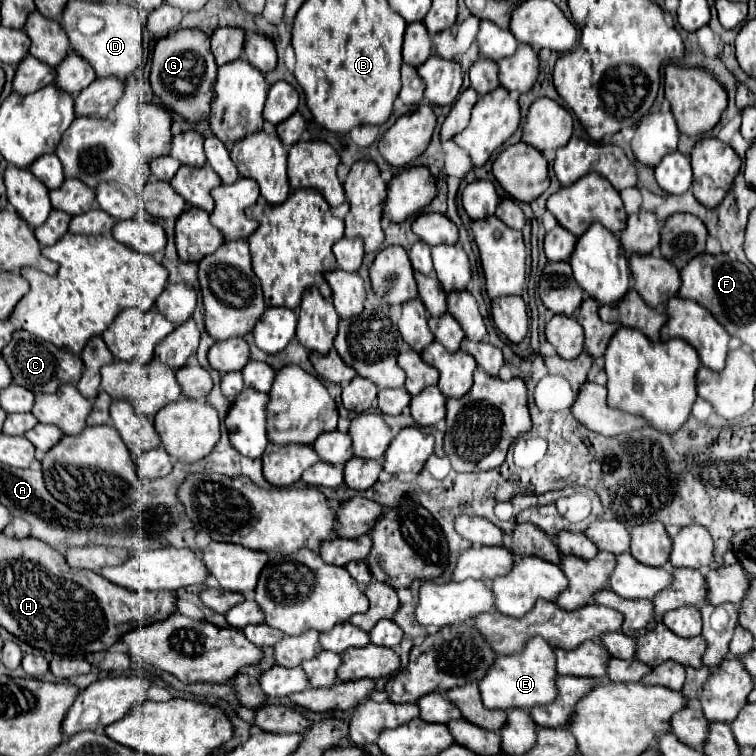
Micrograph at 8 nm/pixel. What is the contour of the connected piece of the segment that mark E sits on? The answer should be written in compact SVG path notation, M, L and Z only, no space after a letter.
M533 638L527 642L525 652L513 656L499 656L491 666L491 672L479 682L481 698L489 710L511 710L511 708L533 708L551 704L557 696L557 670L555 650L543 640Z

